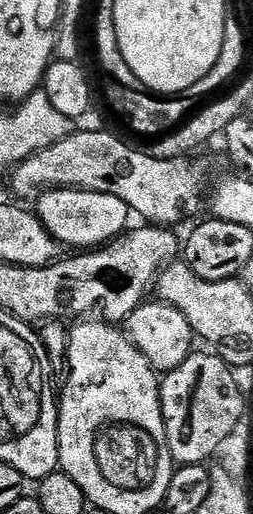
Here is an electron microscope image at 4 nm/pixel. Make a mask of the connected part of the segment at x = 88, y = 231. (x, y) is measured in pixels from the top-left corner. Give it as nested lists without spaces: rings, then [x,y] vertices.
[[[50,188],[37,195],[37,202],[38,219],[44,224],[46,231],[63,247],[101,248],[119,237],[127,229],[126,221],[132,218],[132,211],[127,202],[111,194],[91,190]]]

